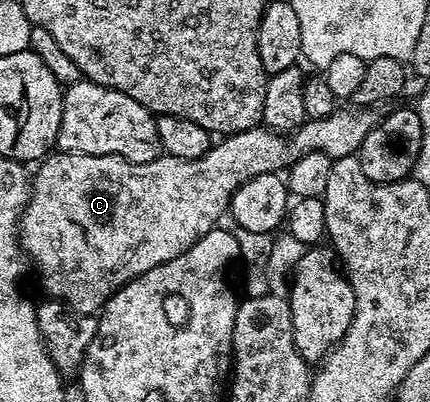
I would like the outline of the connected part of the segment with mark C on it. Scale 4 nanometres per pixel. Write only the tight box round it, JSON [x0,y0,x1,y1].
[19,105,383,315]

